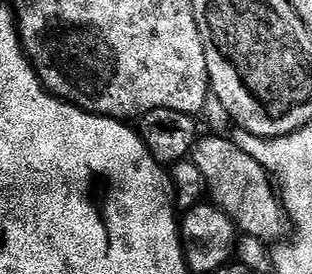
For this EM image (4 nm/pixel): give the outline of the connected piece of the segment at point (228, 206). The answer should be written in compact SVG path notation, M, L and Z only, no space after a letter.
M210 132L199 137L192 151L192 161L196 168L200 168L200 176L204 176L209 201L219 206L242 234L256 236L267 244L287 237L286 209L282 206L272 175L247 152L236 148L230 136Z

